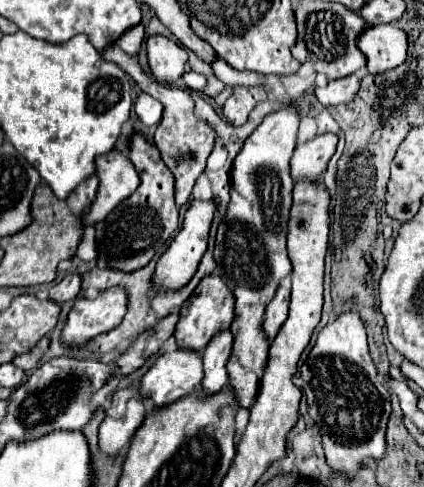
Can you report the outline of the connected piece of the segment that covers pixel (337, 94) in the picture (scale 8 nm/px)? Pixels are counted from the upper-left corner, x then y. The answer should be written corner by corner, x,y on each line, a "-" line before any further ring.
349,75
343,79
335,79
329,81
325,87
317,87
315,89
315,97
325,105
341,105
341,103
349,103
353,99
353,95
359,89
359,77
357,75

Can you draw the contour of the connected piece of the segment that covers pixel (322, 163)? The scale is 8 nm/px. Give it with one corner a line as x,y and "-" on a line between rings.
325,133
311,141
299,143
291,159
291,177
293,181
321,181
327,163
331,161
337,149
337,135

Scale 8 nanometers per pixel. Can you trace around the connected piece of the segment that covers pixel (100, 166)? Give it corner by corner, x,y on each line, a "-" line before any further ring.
117,149
97,157
97,177
99,177
99,191
93,201
93,209
89,209
83,217
85,225
93,225
105,219
123,199
127,199
133,191
137,191
139,175
133,169
129,157

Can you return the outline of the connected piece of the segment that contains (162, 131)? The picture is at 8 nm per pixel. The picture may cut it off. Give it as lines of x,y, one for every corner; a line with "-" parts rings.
111,45
109,49
103,51
103,57
107,61
113,61
117,63
127,75
131,75
135,79
135,83
145,91
149,93
151,97
155,97
163,107
163,119
155,131
155,145
165,161
165,165
169,167
169,171
173,173
175,177
175,201
177,201
177,207
185,205
191,197
191,189
197,181
197,177
203,173
205,169
205,161
213,149
213,141
215,141
215,131
205,125
203,121
199,121
195,115
193,115
193,99
189,95
189,91
183,91
183,89
171,89
171,87
165,87
161,83
157,83
155,79
147,77
143,73
143,69
139,67
137,59
127,55
123,49
119,49
117,45

